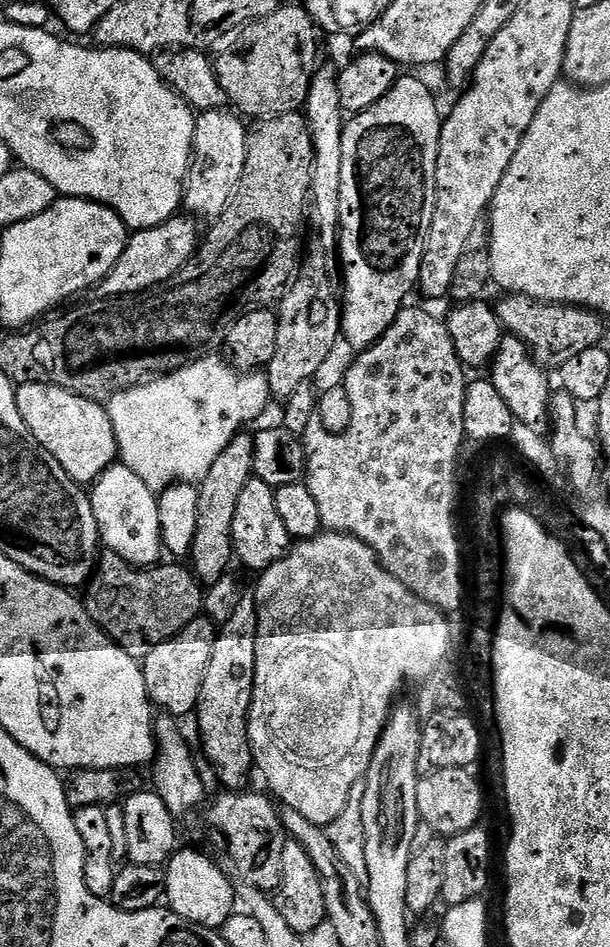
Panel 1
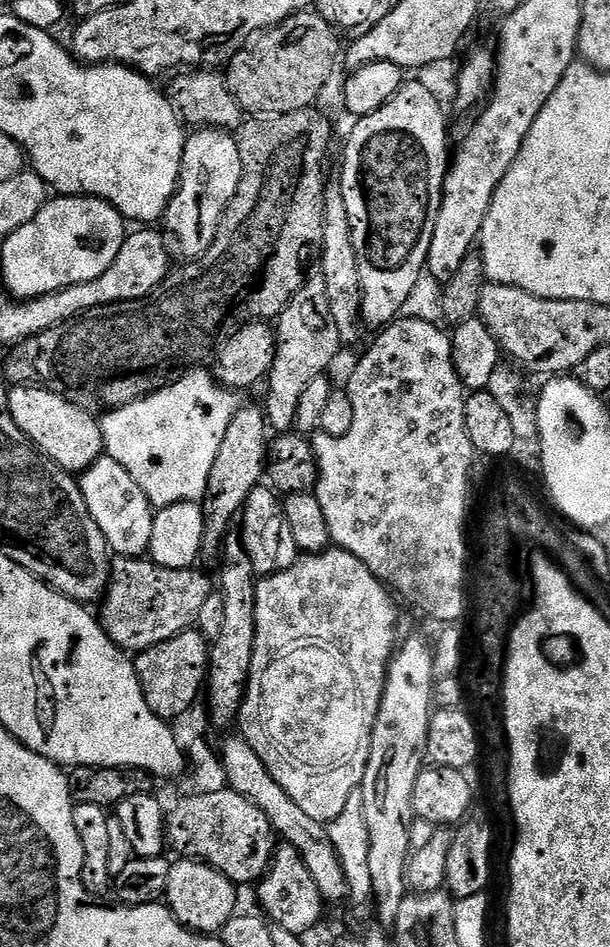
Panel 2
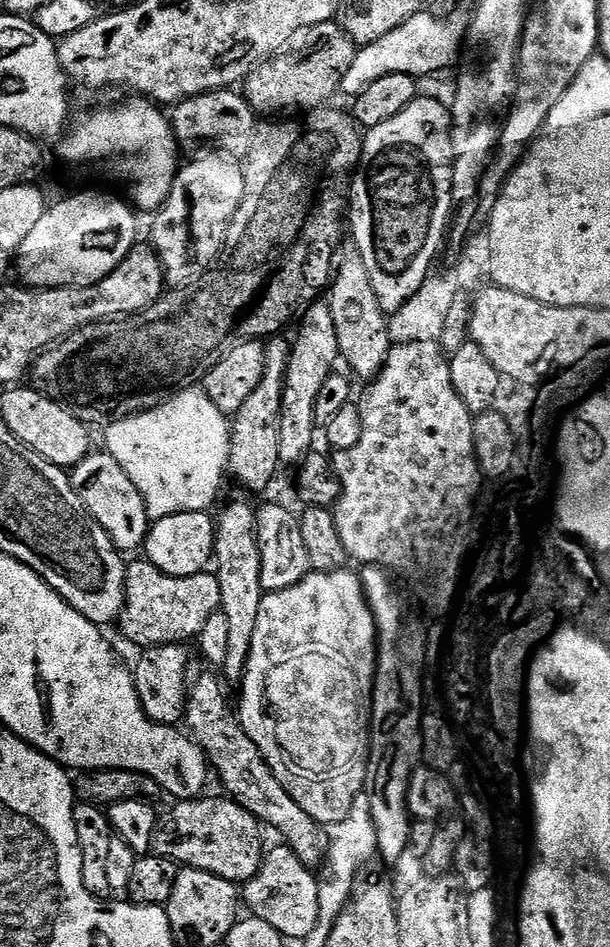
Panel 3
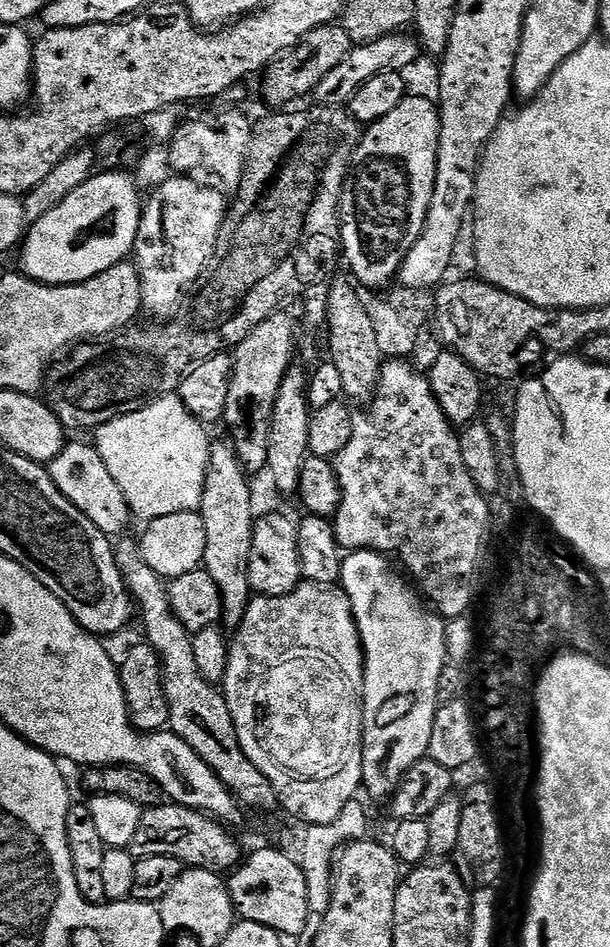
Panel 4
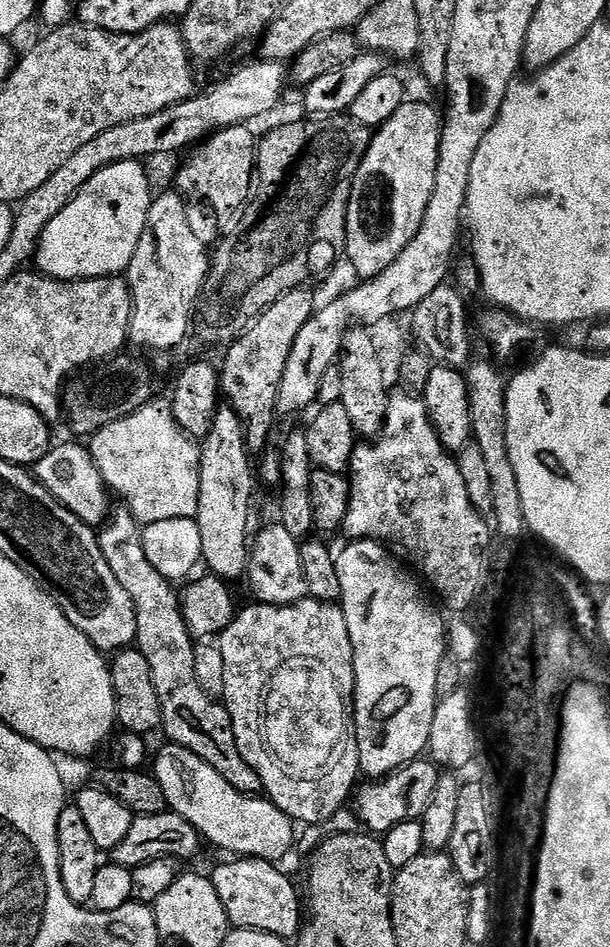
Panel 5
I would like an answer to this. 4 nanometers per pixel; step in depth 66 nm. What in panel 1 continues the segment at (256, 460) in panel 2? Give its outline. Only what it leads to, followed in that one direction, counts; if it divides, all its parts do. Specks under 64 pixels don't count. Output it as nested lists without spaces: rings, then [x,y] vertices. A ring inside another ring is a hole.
[[[241,430],[218,454],[214,466],[210,466],[210,474],[206,474],[204,480],[199,481],[198,487],[198,526],[194,529],[194,542],[190,553],[190,567],[201,585],[207,586],[218,582],[218,578],[229,575],[231,564],[234,564],[234,553],[232,551],[232,535],[234,534],[234,513],[238,507],[238,498],[246,487],[246,482],[253,480],[252,467],[254,466],[254,442],[247,431]]]

